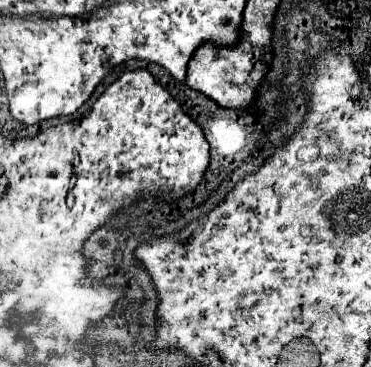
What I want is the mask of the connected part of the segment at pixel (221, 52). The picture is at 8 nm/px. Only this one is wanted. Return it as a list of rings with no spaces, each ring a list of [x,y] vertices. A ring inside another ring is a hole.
[[[239,42],[235,48],[201,46],[189,62],[187,86],[203,92],[223,108],[239,108],[251,112],[251,108],[255,108],[257,88],[267,76],[269,64],[271,64],[271,54],[263,50],[255,50],[251,42]],[[257,66],[265,66],[265,68],[259,70]]]

